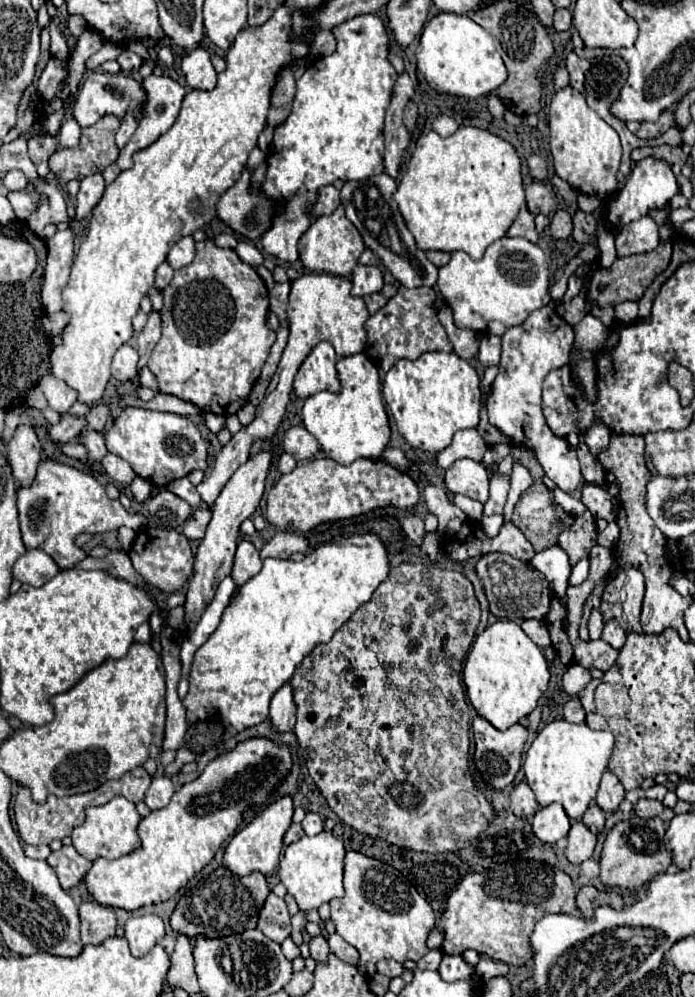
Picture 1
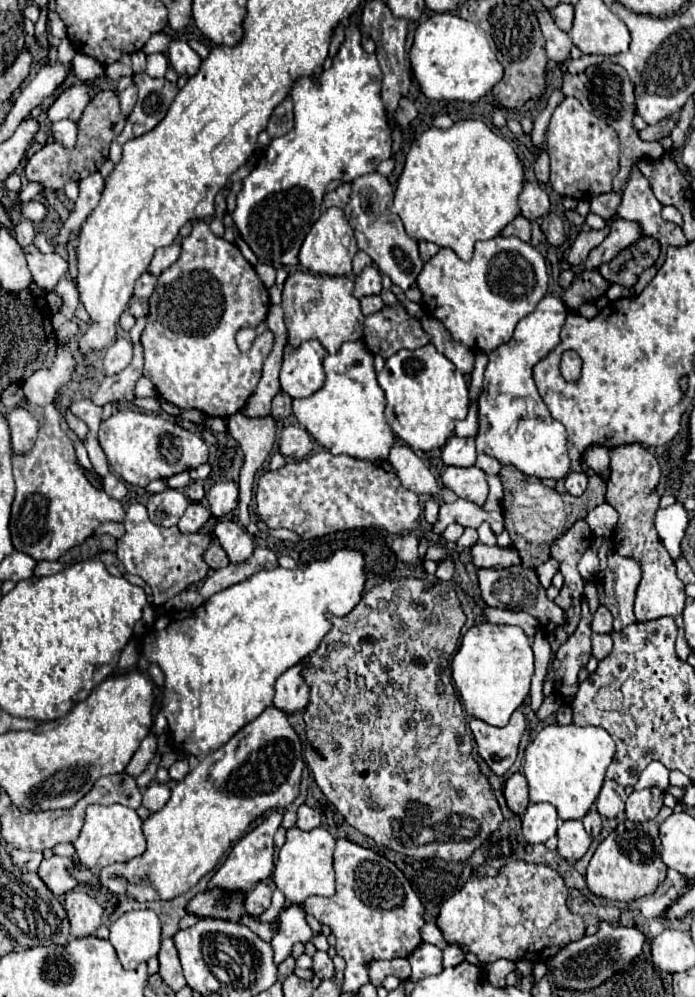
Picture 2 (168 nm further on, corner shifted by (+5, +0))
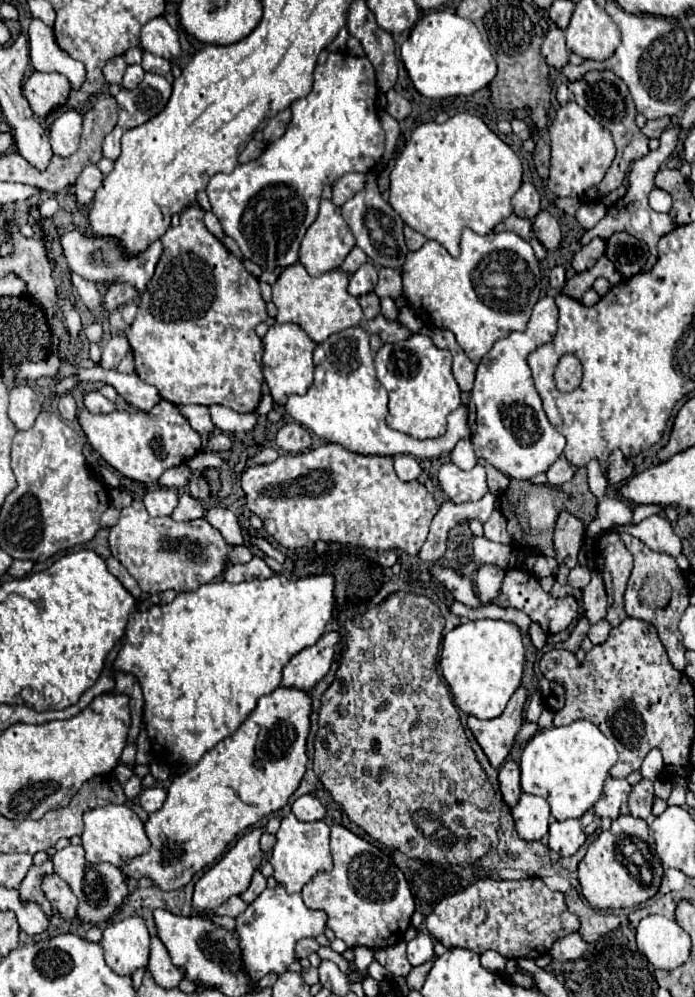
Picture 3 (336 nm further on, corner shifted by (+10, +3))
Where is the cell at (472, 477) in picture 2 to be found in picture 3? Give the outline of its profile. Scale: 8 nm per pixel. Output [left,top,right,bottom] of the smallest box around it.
[438,463,488,503]

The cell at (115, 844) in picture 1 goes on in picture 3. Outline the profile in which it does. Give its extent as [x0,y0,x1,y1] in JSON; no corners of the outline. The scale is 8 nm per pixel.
[82,805,150,869]

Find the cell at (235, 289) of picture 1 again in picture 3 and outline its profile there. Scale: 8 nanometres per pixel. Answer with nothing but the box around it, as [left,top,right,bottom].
[128,205,266,413]

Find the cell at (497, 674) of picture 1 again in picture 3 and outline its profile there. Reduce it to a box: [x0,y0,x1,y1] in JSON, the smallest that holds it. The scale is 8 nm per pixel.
[440,619,524,719]

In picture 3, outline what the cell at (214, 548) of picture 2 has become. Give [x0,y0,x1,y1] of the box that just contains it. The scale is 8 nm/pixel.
[230,545,252,563]

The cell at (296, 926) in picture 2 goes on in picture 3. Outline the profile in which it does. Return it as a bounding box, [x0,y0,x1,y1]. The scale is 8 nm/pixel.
[236,885,326,981]

